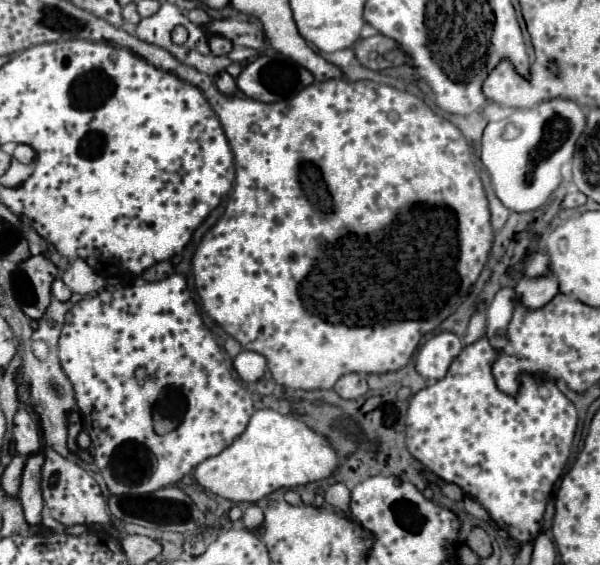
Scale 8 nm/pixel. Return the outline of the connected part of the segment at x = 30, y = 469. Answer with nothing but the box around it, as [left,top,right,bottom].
[20,454,44,526]

